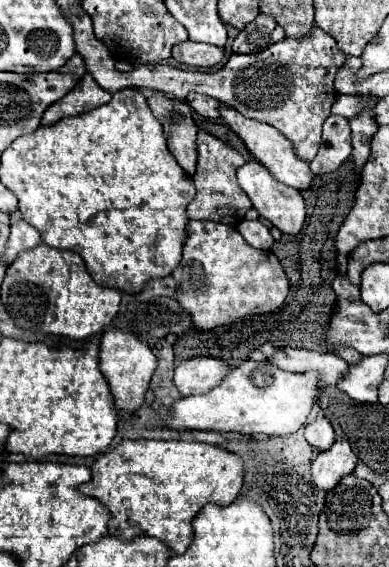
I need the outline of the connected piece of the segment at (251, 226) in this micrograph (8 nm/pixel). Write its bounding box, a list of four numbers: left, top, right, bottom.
[237,220,273,250]

